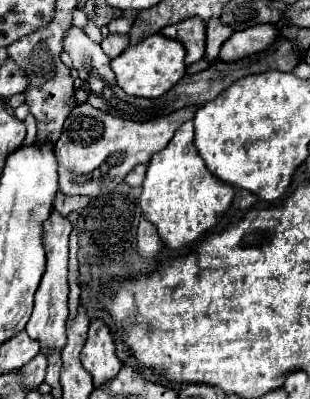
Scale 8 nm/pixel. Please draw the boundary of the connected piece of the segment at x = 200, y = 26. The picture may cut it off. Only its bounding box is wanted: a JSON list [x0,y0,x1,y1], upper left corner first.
[160,17,206,65]

